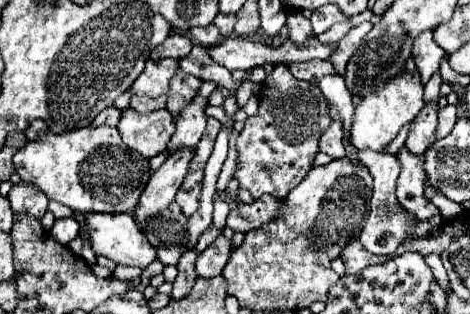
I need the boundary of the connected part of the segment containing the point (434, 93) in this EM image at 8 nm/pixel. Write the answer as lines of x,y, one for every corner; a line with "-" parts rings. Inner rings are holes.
434,74
428,84
424,86
424,102
430,104
430,102
436,102
440,98
440,84
442,84
442,78
440,74

